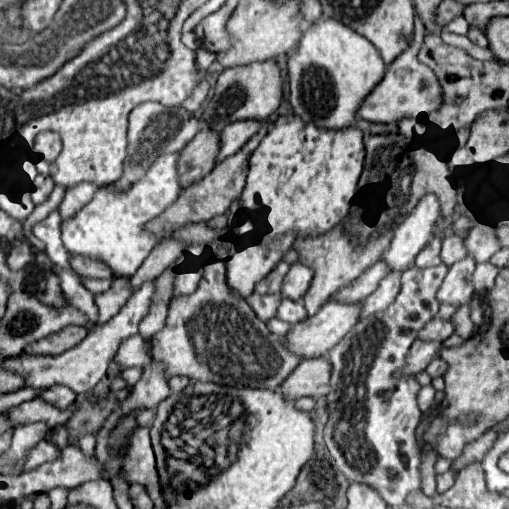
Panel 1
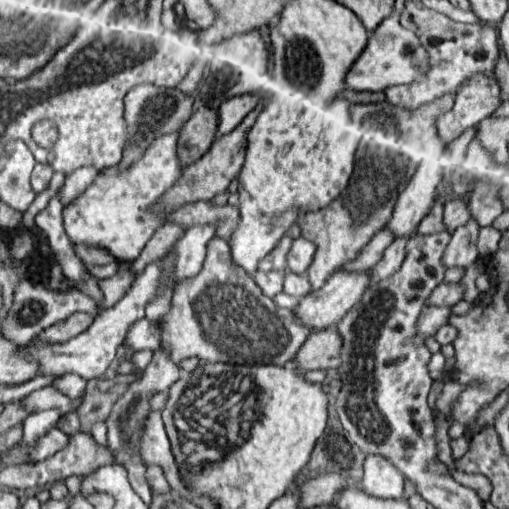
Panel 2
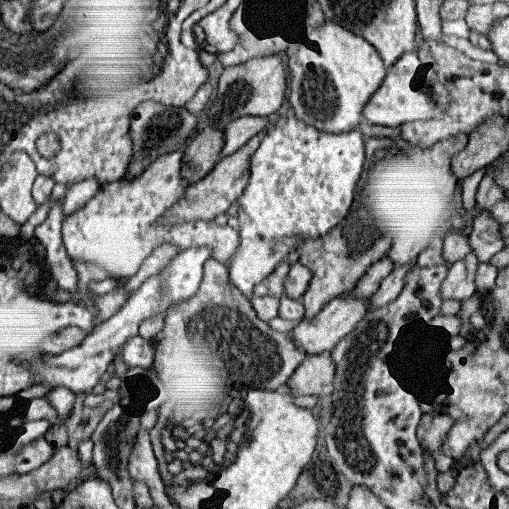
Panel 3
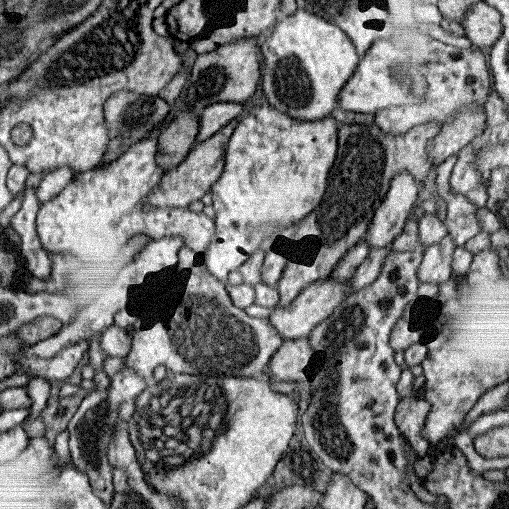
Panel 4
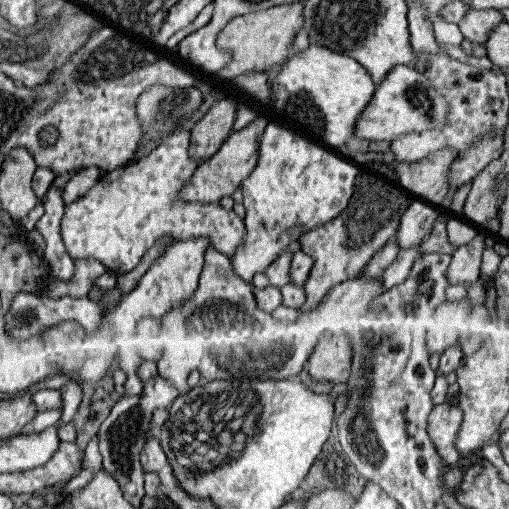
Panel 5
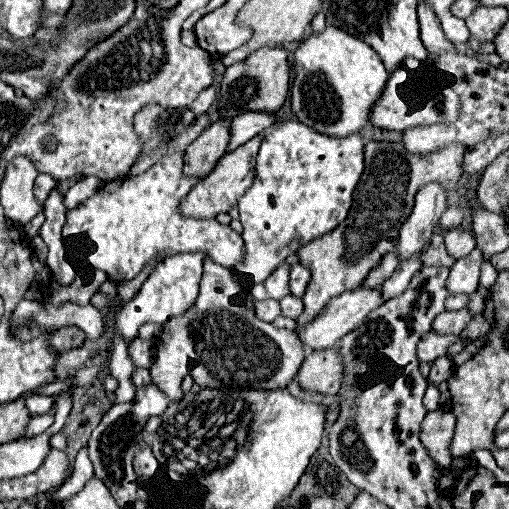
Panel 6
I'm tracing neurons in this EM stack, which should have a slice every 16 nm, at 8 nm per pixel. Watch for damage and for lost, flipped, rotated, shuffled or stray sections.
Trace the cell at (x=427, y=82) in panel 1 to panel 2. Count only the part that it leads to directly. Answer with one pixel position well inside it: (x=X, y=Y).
(x=395, y=55)

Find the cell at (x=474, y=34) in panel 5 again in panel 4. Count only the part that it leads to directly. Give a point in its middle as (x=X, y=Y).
(x=455, y=3)

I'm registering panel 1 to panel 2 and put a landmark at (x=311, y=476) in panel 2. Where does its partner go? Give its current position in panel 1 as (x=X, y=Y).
(x=295, y=502)

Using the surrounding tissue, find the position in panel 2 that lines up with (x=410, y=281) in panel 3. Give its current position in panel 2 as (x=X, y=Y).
(x=413, y=249)

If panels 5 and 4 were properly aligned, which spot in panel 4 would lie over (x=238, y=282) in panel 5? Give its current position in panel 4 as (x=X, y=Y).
(x=212, y=280)

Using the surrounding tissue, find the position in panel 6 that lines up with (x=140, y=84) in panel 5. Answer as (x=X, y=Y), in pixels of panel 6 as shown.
(x=136, y=100)

